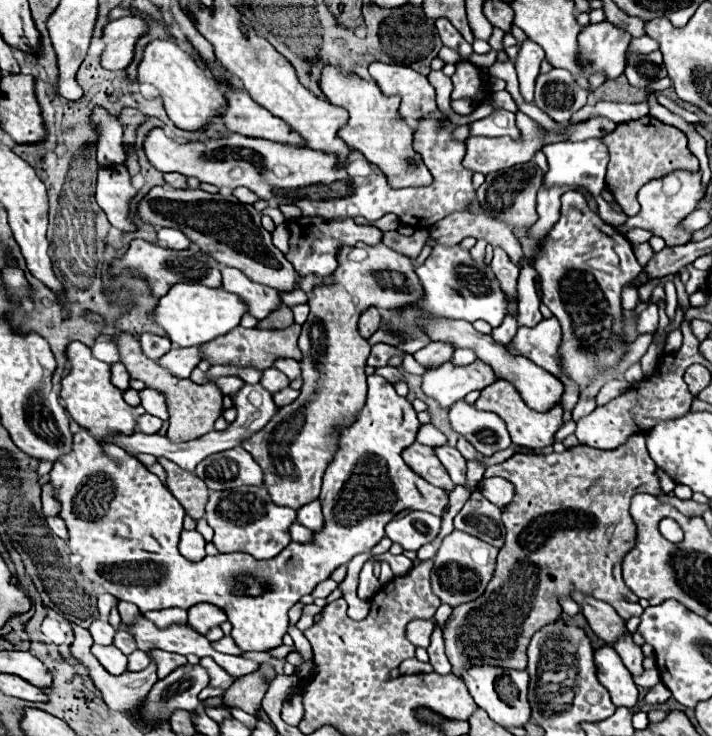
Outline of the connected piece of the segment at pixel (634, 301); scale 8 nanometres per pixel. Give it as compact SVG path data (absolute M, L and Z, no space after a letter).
M631 284L631 286L625 286L621 298L623 298L623 308L625 308L625 310L635 308L635 306L639 304L639 288L635 288L633 284Z

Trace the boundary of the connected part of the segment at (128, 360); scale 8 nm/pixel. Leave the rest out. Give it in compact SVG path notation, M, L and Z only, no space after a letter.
M117 332L113 336L113 340L117 344L121 362L127 368L129 376L143 380L147 388L153 388L153 390L157 390L157 392L161 392L165 396L165 404L167 404L167 412L169 412L169 420L167 420L169 428L167 428L165 436L171 442L193 440L193 438L199 438L199 436L213 430L213 424L215 424L217 416L221 416L221 412L223 412L223 392L219 390L217 384L209 382L205 386L199 386L189 378L183 380L183 378L177 378L177 376L165 372L163 368L157 366L155 360L147 358L141 352L139 336L133 336L129 332Z

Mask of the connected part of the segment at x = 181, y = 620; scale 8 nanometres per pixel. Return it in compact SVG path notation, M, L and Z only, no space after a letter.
M165 608L165 610L153 610L145 612L145 618L149 618L157 628L167 628L173 624L187 624L187 612L181 608Z

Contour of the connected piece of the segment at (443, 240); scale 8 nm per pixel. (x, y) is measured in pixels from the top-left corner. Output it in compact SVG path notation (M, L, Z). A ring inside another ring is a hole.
M457 212L457 214L449 214L447 218L439 220L435 226L429 228L431 238L437 244L443 246L455 246L459 244L463 238L473 236L473 238L481 238L491 242L491 246L499 246L503 248L513 262L519 264L521 260L521 244L517 240L517 236L513 234L513 230L489 216L485 216L483 212Z

